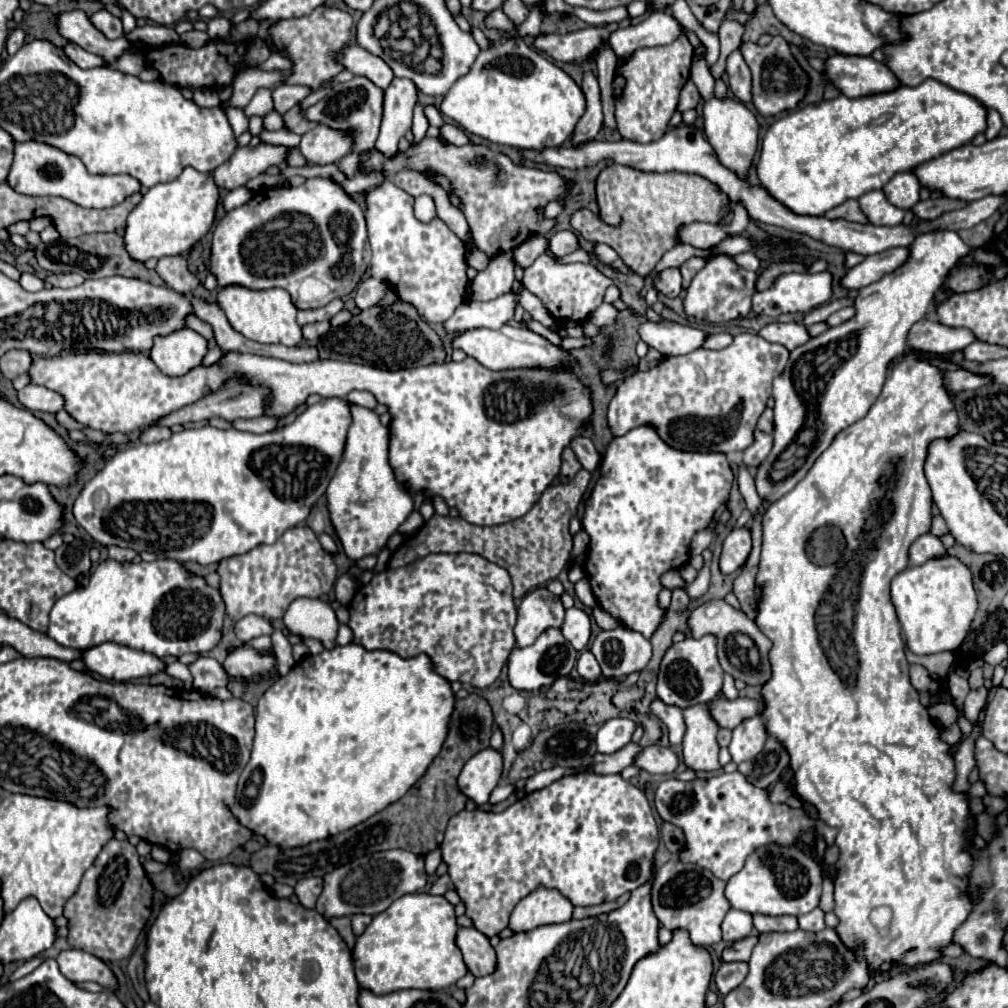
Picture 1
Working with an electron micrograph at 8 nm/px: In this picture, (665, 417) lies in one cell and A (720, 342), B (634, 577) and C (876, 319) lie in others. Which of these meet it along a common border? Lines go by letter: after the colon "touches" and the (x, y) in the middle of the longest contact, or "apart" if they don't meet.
A: touches (718, 349)
B: touches (667, 443)
C: touches (780, 373)

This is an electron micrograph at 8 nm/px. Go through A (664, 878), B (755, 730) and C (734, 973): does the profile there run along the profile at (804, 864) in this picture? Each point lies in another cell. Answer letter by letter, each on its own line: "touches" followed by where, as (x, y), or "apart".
A: touches (725, 895)
B: apart
C: apart

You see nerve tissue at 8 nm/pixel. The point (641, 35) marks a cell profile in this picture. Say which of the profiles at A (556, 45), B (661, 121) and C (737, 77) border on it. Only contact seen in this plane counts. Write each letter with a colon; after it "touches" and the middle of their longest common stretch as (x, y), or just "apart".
A: touches (608, 35)
B: touches (651, 46)
C: apart

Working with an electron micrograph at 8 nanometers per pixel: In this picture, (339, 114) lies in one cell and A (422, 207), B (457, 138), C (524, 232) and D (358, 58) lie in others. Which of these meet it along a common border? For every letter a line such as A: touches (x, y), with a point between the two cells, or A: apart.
A: apart
B: apart
C: touches (363, 158)
D: touches (370, 81)

